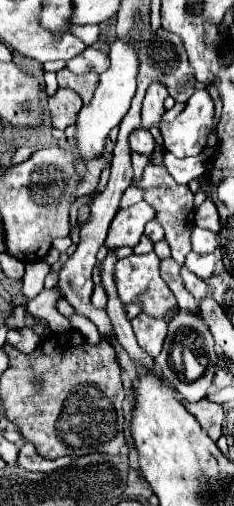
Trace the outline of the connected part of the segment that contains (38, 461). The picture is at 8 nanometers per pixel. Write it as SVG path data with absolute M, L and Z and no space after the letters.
M26 442L20 452L18 452L18 466L24 468L24 470L30 470L30 472L50 472L50 470L58 470L62 466L68 466L72 462L70 456L64 456L64 458L56 458L56 460L48 460L48 458L42 458L36 454L34 446L30 442Z

